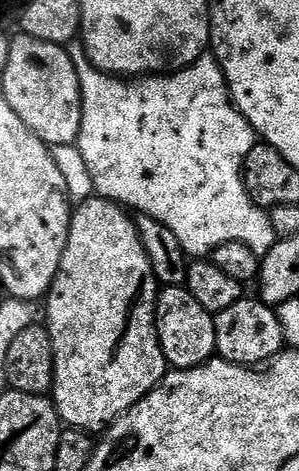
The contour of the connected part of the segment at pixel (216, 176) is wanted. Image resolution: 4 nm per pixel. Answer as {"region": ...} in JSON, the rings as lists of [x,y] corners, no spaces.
{"region":[[[72,43],[69,51],[83,99],[77,147],[81,158],[85,158],[92,189],[102,199],[114,200],[128,209],[136,208],[136,213],[169,226],[188,257],[210,257],[211,252],[225,242],[241,242],[264,257],[274,247],[277,235],[267,217],[270,215],[247,193],[243,167],[257,137],[249,122],[236,110],[225,74],[214,55],[204,54],[177,72],[152,74],[128,82],[93,67],[82,43]]]}

